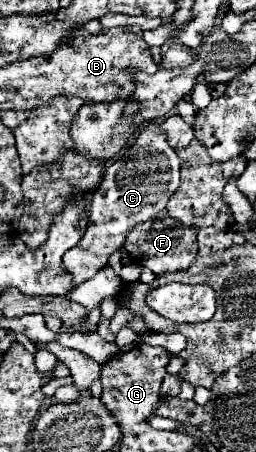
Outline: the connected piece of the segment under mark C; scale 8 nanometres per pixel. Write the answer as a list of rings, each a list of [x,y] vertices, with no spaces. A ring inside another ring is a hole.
[[[149,123],[149,127],[137,135],[127,153],[105,167],[103,181],[91,197],[87,231],[81,241],[63,255],[63,265],[73,275],[75,285],[91,279],[103,265],[107,265],[109,255],[123,245],[135,223],[155,219],[159,215],[179,187],[179,165],[181,161],[169,147],[161,125]]]

